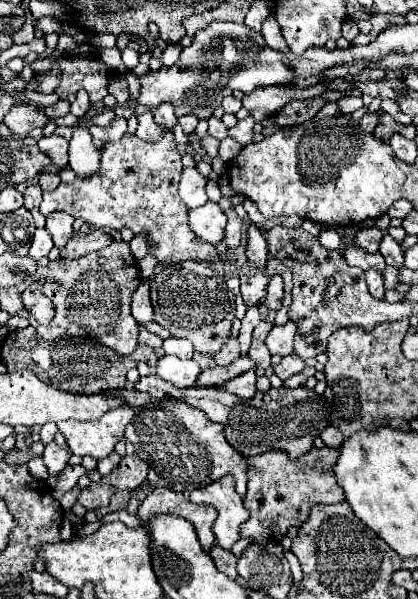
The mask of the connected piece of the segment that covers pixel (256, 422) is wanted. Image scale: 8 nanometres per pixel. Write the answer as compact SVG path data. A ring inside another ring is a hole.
M144 376L140 378L136 384L134 384L136 390L140 392L148 392L152 394L154 398L162 400L164 394L170 394L172 398L176 400L182 400L194 408L200 408L208 414L210 420L214 422L220 422L224 424L224 436L228 440L228 444L238 452L242 454L244 458L250 458L250 456L258 456L258 454L264 454L264 452L270 452L270 450L282 450L286 452L292 460L298 460L302 454L306 454L312 446L314 446L314 438L320 436L324 432L324 428L330 424L330 412L326 408L326 400L322 396L318 396L314 390L308 390L306 386L300 386L296 390L292 388L270 388L268 392L256 392L252 398L244 400L244 398L236 398L234 394L228 394L224 388L176 388L172 386L170 382L164 382L160 380L158 376Z

